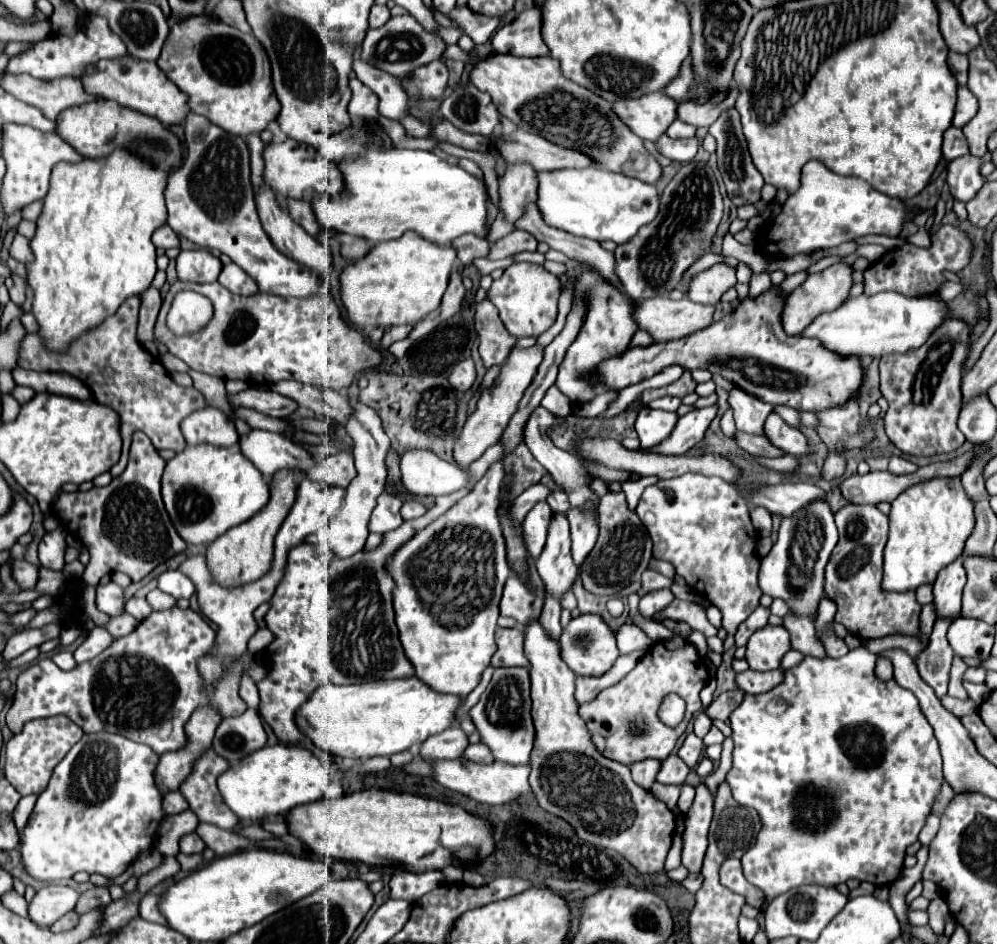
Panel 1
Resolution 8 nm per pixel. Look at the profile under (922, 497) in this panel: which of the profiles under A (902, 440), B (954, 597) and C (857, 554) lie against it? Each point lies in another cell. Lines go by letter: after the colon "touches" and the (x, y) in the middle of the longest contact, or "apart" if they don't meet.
A: apart
B: touches (945, 566)
C: touches (883, 564)

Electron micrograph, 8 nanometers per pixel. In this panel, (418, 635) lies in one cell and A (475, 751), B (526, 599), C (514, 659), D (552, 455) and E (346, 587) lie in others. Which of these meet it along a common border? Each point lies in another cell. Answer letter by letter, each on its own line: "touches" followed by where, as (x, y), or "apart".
A: apart
B: touches (501, 594)
C: touches (496, 645)
D: touches (527, 420)
E: touches (395, 582)

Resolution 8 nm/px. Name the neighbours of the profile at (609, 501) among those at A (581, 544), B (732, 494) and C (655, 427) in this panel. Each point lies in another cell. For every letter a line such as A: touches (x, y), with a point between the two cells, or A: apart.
A: touches (595, 541)
B: touches (646, 530)
C: apart

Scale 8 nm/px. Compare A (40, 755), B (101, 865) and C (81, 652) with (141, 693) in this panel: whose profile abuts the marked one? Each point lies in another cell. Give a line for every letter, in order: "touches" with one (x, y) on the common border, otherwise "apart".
A: touches (53, 716)
B: touches (126, 738)
C: touches (98, 653)

